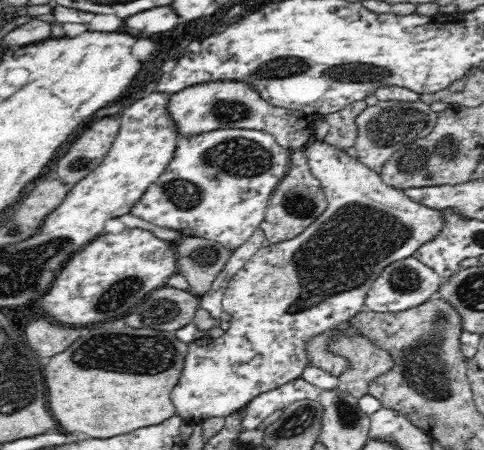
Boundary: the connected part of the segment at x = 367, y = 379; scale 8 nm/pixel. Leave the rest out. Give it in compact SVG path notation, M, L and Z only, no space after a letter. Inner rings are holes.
M340 334L327 345L327 350L349 361L349 366L338 378L341 386L358 399L368 395L370 382L394 365L387 351L358 334Z

